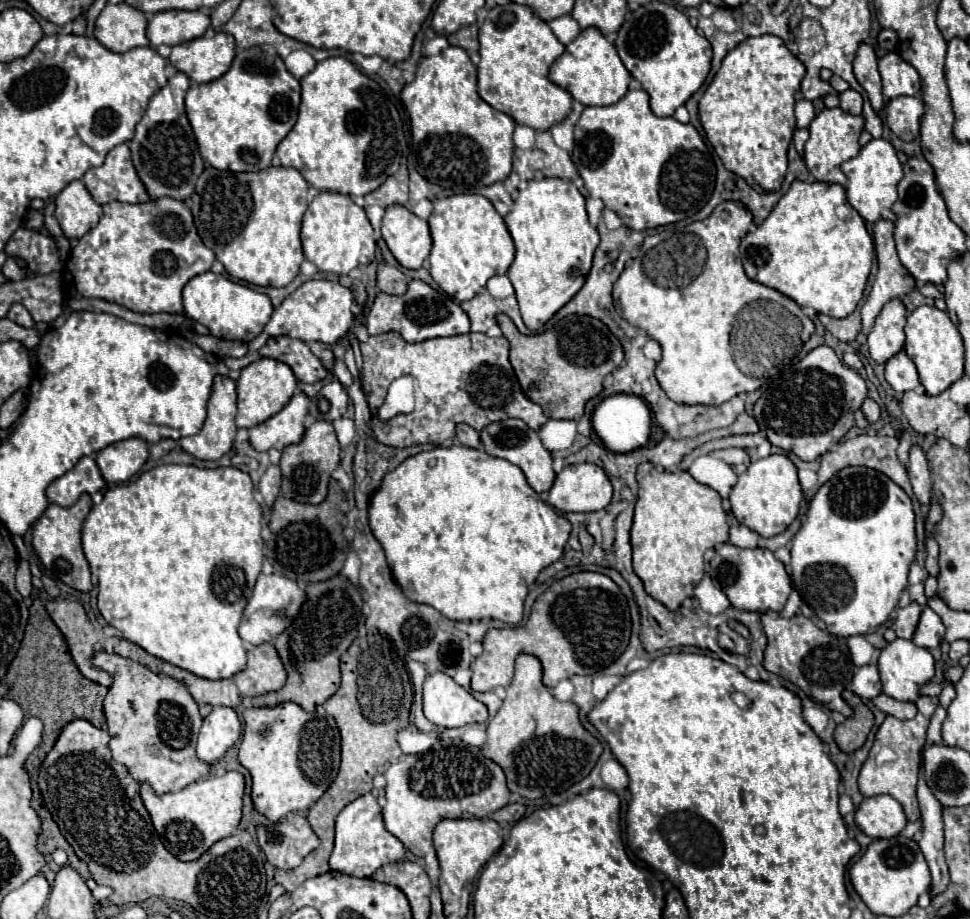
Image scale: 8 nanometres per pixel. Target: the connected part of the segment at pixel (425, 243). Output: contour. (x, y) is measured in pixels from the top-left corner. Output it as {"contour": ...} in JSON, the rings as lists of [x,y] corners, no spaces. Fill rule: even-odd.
{"contour":[[[389,206],[383,224],[383,240],[403,268],[421,268],[431,252],[429,224],[409,212],[405,206]]]}

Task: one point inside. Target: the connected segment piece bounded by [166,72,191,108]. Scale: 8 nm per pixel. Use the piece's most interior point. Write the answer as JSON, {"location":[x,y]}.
{"location":[179,83]}

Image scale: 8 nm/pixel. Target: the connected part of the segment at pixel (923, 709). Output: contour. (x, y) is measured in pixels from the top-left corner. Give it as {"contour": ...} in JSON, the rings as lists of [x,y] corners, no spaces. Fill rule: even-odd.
{"contour":[[[919,696],[919,700],[915,704],[917,704],[919,712],[913,720],[899,720],[899,718],[893,718],[893,716],[885,718],[885,722],[877,730],[875,744],[869,752],[869,758],[865,760],[865,764],[861,768],[861,774],[859,774],[859,790],[861,790],[863,796],[879,796],[879,794],[893,796],[903,806],[907,820],[917,820],[919,818],[919,802],[917,802],[917,780],[919,780],[919,764],[921,764],[919,762],[919,752],[925,746],[927,726],[929,726],[929,720],[931,720],[937,704],[939,704],[939,698],[937,696]],[[883,746],[893,748],[895,754],[897,754],[897,760],[889,762],[889,764],[883,764],[883,766],[877,766],[875,756]]]}

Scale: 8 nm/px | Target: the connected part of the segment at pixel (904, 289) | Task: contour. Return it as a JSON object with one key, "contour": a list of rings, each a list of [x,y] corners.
{"contour":[[[879,220],[873,226],[873,242],[877,252],[879,272],[869,298],[861,308],[863,330],[869,330],[873,326],[873,320],[877,318],[887,300],[891,300],[893,296],[905,296],[915,288],[915,278],[911,278],[911,274],[907,274],[905,266],[899,262],[893,230],[895,224],[891,220]]]}

